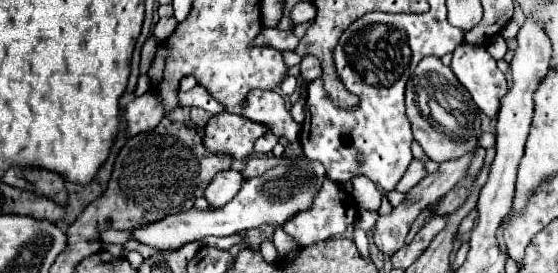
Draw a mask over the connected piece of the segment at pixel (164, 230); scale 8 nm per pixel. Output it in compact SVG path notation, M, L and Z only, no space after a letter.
M307 157L301 159L281 159L279 165L271 171L267 171L261 177L247 179L241 187L241 191L235 195L233 201L229 201L225 207L219 209L209 209L209 211L199 211L199 209L189 209L177 215L167 215L165 219L157 223L147 223L133 227L131 239L145 243L155 249L179 249L181 245L189 241L203 239L207 235L233 235L251 227L259 227L261 223L267 225L283 225L289 217L293 217L297 211L309 209L315 193L319 191L321 183L325 179L325 169L317 161L309 161Z

